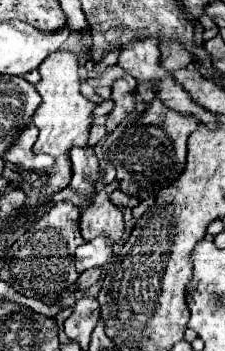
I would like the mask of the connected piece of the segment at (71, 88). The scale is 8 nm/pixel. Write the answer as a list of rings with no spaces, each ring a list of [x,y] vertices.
[[[57,50],[47,56],[39,66],[41,80],[35,84],[35,90],[41,94],[41,104],[33,114],[33,124],[39,128],[39,138],[33,146],[33,152],[51,154],[55,166],[47,172],[47,182],[41,196],[49,196],[57,190],[63,190],[71,180],[71,160],[69,150],[73,146],[87,146],[87,136],[93,124],[95,104],[79,92],[79,56],[71,50]]]

